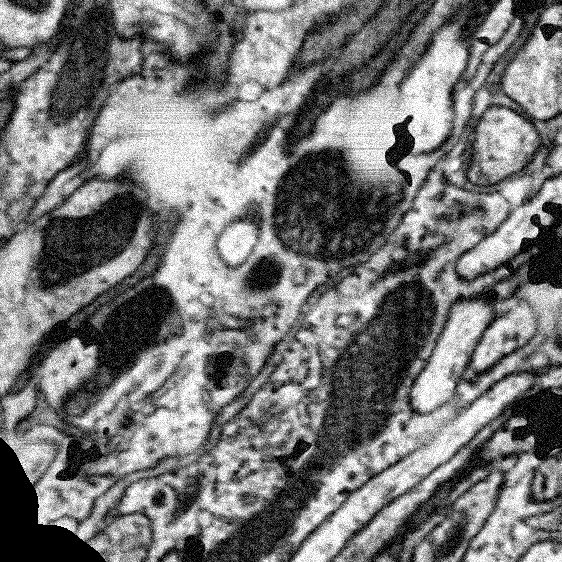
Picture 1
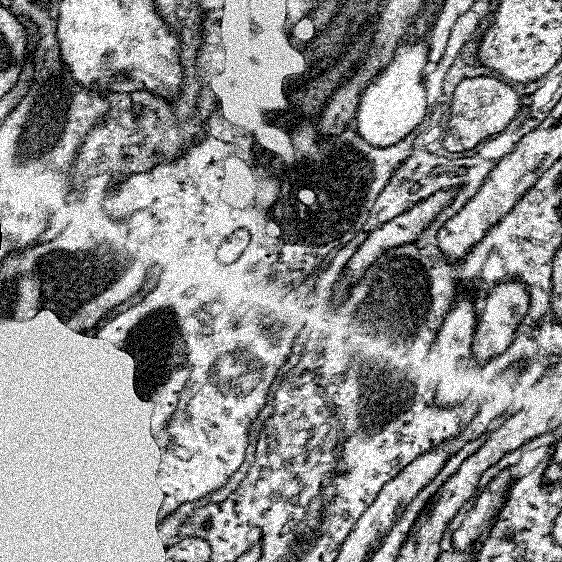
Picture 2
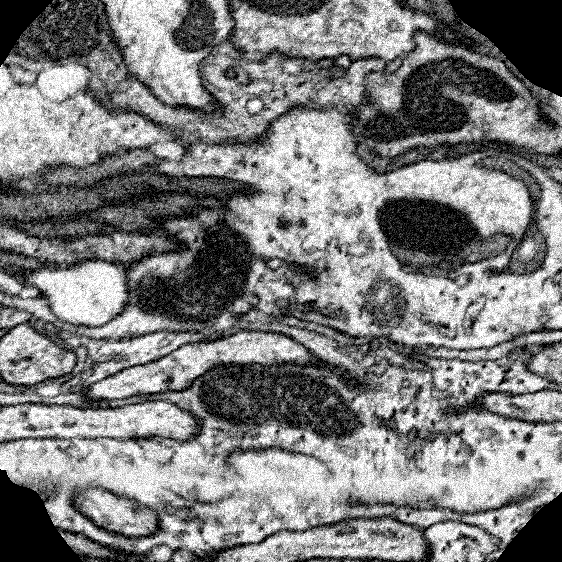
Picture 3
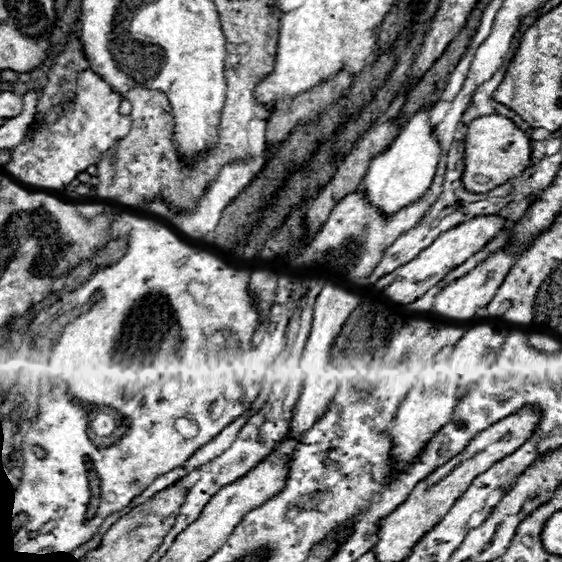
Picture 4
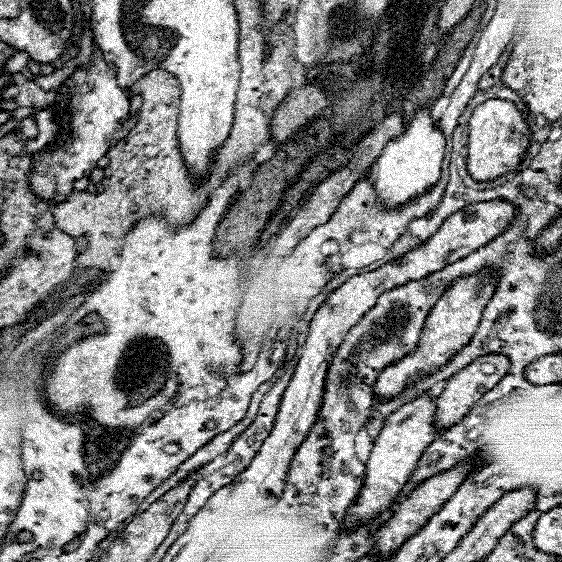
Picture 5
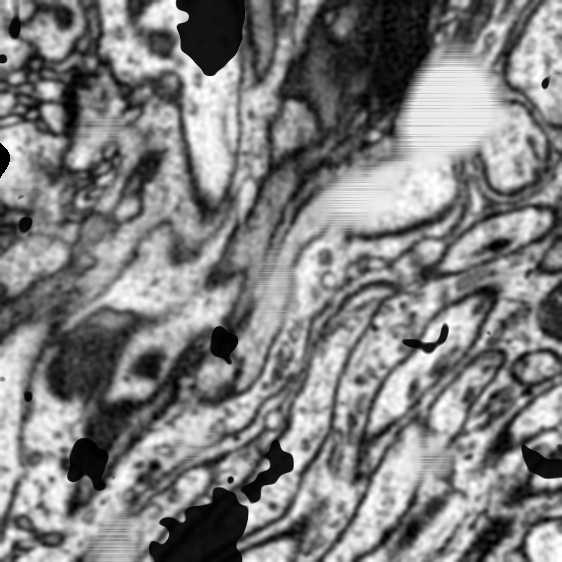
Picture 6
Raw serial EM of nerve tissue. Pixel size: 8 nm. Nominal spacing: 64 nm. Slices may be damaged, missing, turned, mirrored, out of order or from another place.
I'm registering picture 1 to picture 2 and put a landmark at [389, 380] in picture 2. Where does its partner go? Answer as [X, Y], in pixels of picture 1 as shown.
[357, 399]

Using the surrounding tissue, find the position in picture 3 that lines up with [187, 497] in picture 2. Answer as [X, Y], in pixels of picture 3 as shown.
[515, 324]

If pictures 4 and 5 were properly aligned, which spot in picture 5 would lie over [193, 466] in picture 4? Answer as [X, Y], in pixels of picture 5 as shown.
[184, 479]

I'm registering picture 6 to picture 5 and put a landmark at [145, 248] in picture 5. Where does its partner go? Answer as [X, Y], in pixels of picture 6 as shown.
[163, 239]

